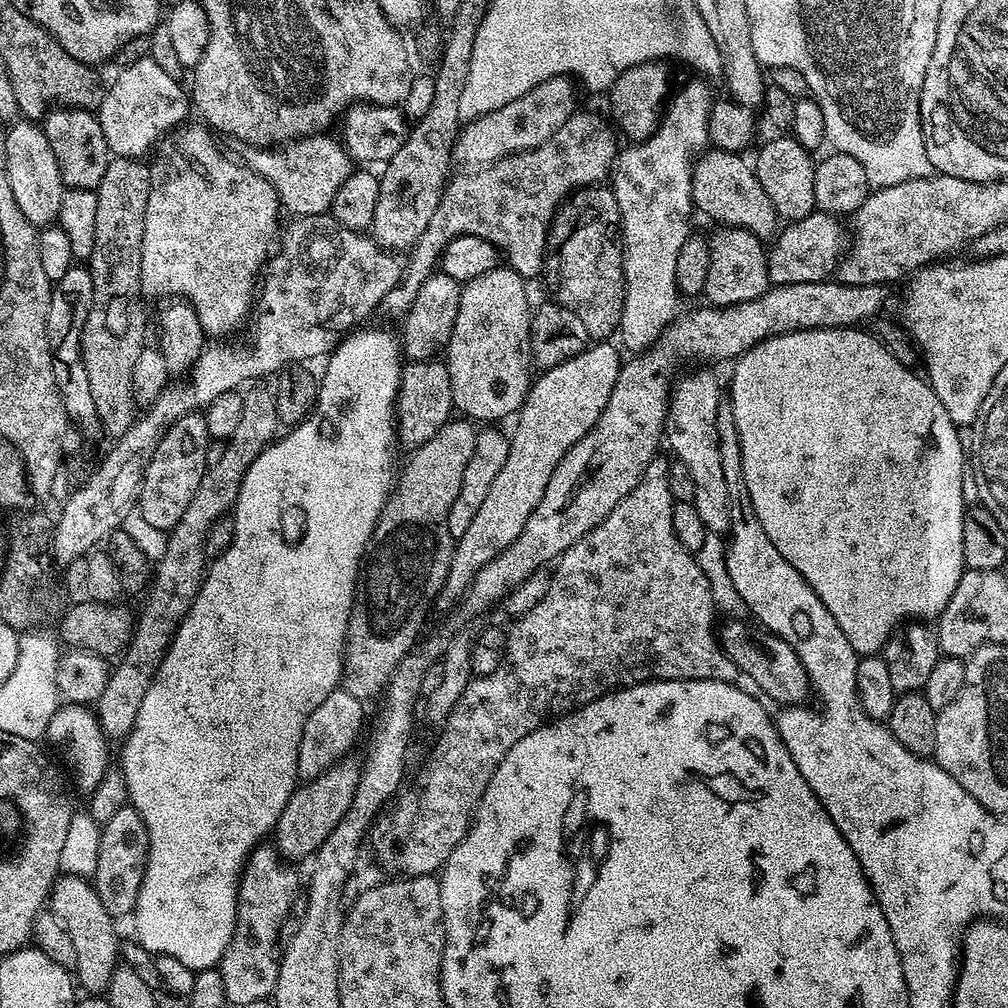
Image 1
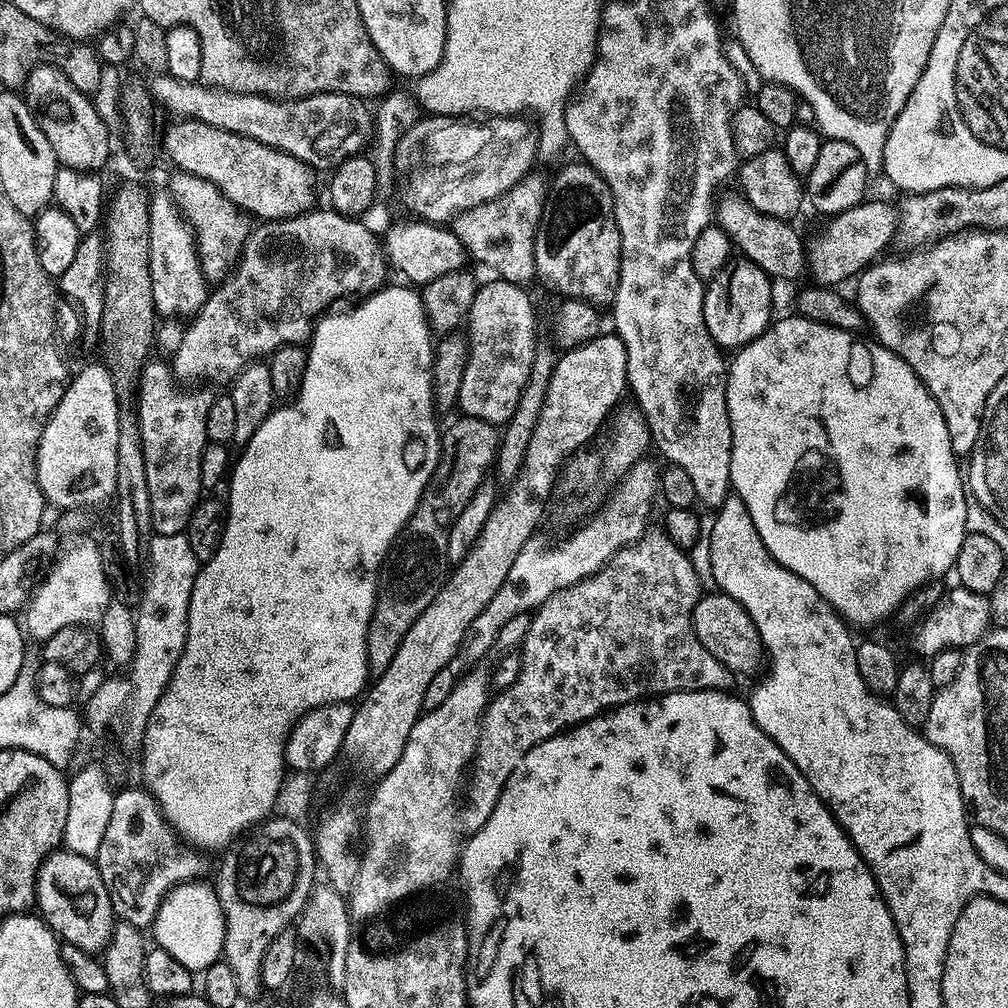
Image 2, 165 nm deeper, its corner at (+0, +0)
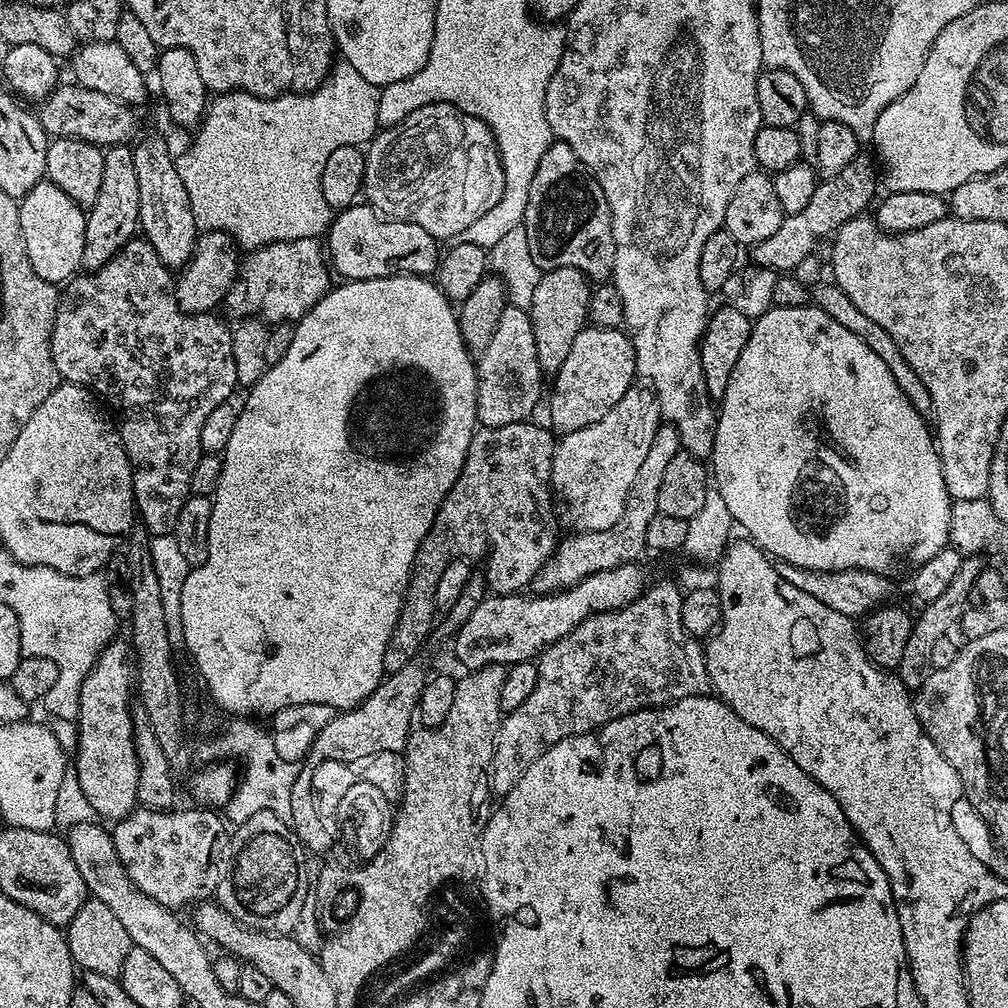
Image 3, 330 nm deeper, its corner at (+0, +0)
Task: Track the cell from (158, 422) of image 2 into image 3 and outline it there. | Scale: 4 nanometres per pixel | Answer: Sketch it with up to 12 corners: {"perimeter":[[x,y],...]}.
{"perimeter":[[143,238],[67,285],[61,381],[120,415],[149,537],[175,533],[232,328]]}

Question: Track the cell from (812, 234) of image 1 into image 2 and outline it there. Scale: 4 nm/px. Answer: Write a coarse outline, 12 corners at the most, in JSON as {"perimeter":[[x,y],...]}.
{"perimeter":[[865,199],[810,252],[824,286],[859,277],[898,236],[898,208]]}

